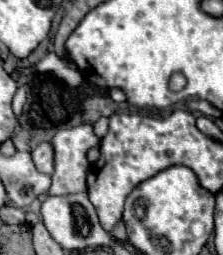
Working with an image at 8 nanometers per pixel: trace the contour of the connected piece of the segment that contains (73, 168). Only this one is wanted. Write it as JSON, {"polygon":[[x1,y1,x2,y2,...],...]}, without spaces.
{"polygon":[[81,124,69,130,59,130,51,140,55,150,55,170,51,174,51,186,39,194,39,200,55,194,85,192,87,178,87,150,99,146,99,138,93,134,93,126]]}

